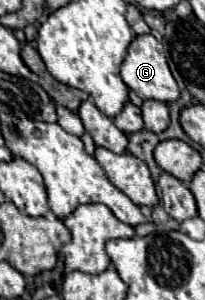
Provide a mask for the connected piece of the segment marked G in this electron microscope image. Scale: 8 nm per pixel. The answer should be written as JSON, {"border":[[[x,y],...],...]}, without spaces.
{"border":[[[143,34],[143,36],[135,36],[135,40],[129,44],[129,50],[127,50],[127,56],[123,60],[123,66],[121,66],[121,78],[123,82],[143,100],[159,100],[159,102],[165,102],[165,104],[171,104],[179,98],[179,86],[167,66],[167,58],[163,54],[163,46],[161,42],[151,36],[151,34]]]}

